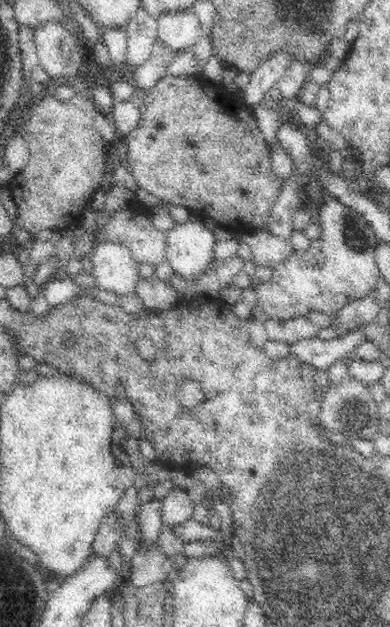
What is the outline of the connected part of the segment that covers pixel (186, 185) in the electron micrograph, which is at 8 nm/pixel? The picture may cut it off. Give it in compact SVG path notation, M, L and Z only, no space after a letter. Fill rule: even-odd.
M166 75L162 80L158 82L152 90L139 91L135 103L138 107L140 118L138 120L138 126L127 136L122 143L126 153L126 166L129 171L134 175L134 178L138 181L141 188L146 188L150 193L154 194L158 200L164 204L170 204L172 206L184 206L190 211L190 214L195 216L208 216L208 218L214 218L216 222L227 223L228 226L232 226L234 222L242 222L242 230L244 232L256 232L262 229L262 231L269 232L267 227L268 217L270 216L272 207L275 205L276 199L280 196L280 193L285 187L286 178L280 178L274 171L272 171L272 161L270 156L270 146L265 141L262 131L259 129L257 120L254 113L242 98L240 94L233 94L232 96L232 118L228 116L228 110L226 106L222 104L212 104L214 100L216 102L224 102L224 94L227 92L221 85L206 84L206 82L198 82L193 77L173 77L172 75Z

